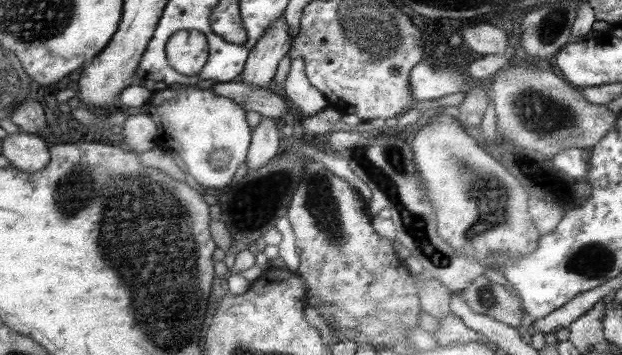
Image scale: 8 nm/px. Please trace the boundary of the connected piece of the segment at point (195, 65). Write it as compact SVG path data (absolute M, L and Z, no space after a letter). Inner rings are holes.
M179 30L166 45L166 54L175 71L195 77L205 67L207 38L197 30Z

